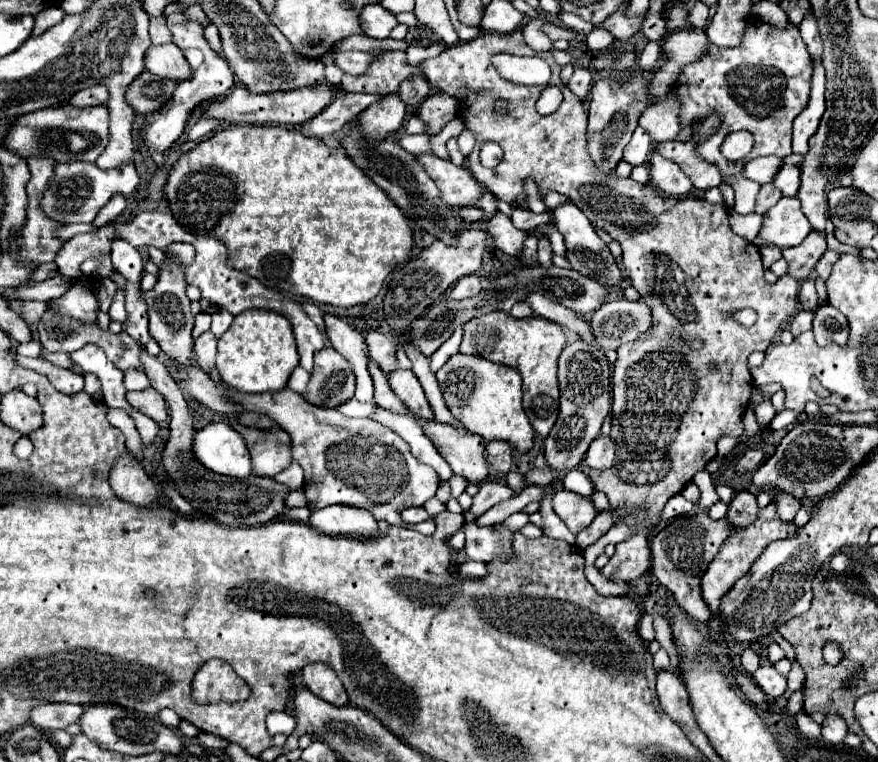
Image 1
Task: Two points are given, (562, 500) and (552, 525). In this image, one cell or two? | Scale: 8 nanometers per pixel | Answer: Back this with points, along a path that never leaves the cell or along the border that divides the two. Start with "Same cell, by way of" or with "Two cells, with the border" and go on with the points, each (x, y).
Two cells, with the border (553, 492), (552, 506), (554, 512), (561, 518), (561, 521), (563, 521), (563, 523), (569, 528), (569, 531), (571, 531), (571, 533), (576, 534)

